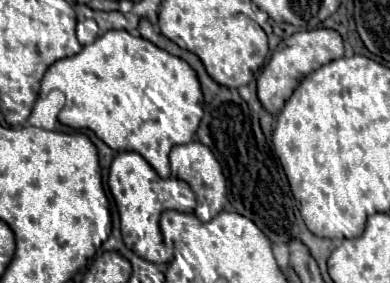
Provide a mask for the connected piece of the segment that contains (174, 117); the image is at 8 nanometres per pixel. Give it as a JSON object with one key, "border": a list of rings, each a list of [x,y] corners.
{"border":[[[108,31],[94,43],[82,47],[78,55],[50,65],[42,79],[40,97],[46,97],[52,89],[60,89],[66,95],[66,103],[58,115],[60,123],[72,129],[94,131],[114,151],[140,153],[160,177],[170,177],[170,149],[190,143],[202,119],[202,89],[196,71],[180,57],[166,53],[142,37],[132,37],[128,31]]]}

